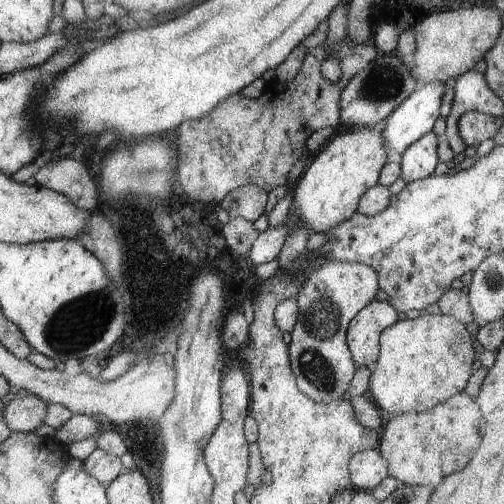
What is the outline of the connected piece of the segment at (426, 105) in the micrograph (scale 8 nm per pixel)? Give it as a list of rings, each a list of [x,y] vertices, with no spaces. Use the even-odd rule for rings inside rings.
[[[435,81],[425,84],[421,89],[414,90],[412,94],[399,104],[387,118],[385,128],[381,132],[385,149],[388,152],[388,158],[398,161],[401,154],[421,136],[432,131],[434,122],[438,116],[441,116],[441,98],[444,94],[446,83]]]

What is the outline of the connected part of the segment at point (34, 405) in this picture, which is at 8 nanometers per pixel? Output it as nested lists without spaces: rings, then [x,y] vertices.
[[[36,395],[18,398],[11,396],[9,403],[3,408],[5,421],[12,431],[29,433],[44,426],[44,418],[48,414],[45,400]]]

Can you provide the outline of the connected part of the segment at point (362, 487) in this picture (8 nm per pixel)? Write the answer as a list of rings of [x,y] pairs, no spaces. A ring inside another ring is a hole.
[[[368,449],[357,452],[348,463],[351,481],[356,491],[372,492],[375,486],[378,486],[382,480],[389,476],[386,459],[381,455],[379,449]]]

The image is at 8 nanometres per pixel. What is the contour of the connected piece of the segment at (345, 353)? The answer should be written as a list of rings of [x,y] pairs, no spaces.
[[[328,261],[313,270],[302,283],[296,297],[299,306],[298,320],[290,333],[291,342],[288,346],[291,369],[296,375],[297,387],[302,394],[321,403],[347,397],[347,388],[352,377],[357,373],[358,366],[353,361],[348,348],[346,331],[354,316],[375,299],[378,290],[380,290],[379,276],[374,268],[364,263],[348,261]]]

